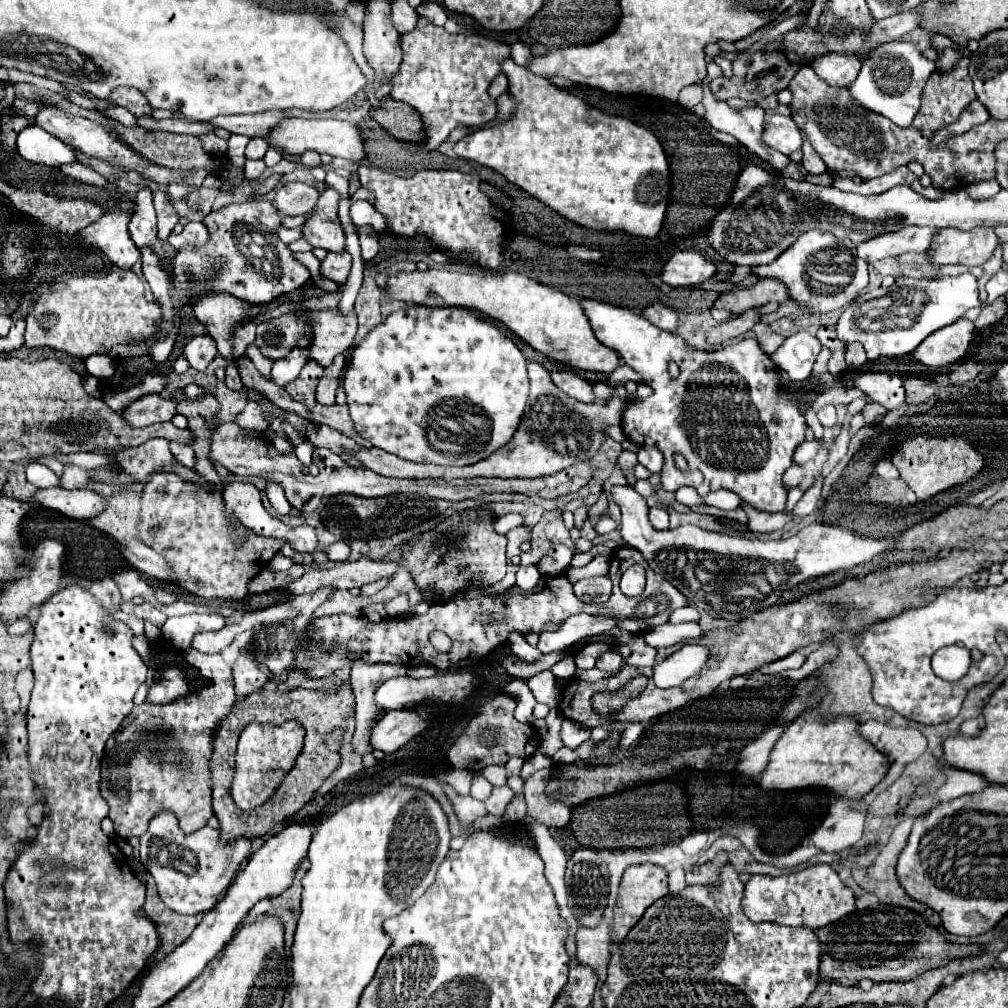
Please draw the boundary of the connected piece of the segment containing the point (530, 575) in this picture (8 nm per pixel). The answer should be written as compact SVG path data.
M534 565L520 567L518 573L516 573L516 585L520 589L524 589L524 591L532 591L536 587L538 579L540 579L540 573L538 573L538 569Z

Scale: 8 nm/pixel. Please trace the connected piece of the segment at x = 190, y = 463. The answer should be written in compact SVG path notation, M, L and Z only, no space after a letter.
M170 443L170 451L174 455L176 461L180 461L182 465L194 469L194 451L190 445L178 445L178 443Z

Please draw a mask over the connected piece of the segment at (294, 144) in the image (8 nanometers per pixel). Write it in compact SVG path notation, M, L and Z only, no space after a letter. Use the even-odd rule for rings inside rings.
M286 119L282 121L266 139L270 147L284 149L290 155L302 155L306 149L318 151L318 153L328 153L332 157L342 157L350 160L366 159L364 151L364 140L362 123L352 123L352 121L338 121L338 119Z

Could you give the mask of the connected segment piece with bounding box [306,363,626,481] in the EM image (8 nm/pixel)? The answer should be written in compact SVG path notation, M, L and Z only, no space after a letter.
M528 363L528 377L530 377L530 397L526 403L526 411L520 419L520 427L516 429L516 435L510 439L508 445L500 447L500 451L494 451L488 459L482 459L480 463L468 465L468 467L440 467L434 463L412 463L406 459L400 459L392 453L386 453L378 447L364 449L358 447L352 439L342 435L340 431L328 427L328 425L308 425L306 439L312 441L316 447L326 447L332 453L350 451L356 459L364 463L364 467L384 475L384 477L396 477L396 479L460 479L460 477L542 477L542 475L554 475L574 463L588 461L594 457L606 435L602 433L602 427L606 425L620 425L622 411L626 407L626 400L614 397L608 401L608 405L600 403L580 403L568 395L564 395L550 379L548 371L538 363Z

